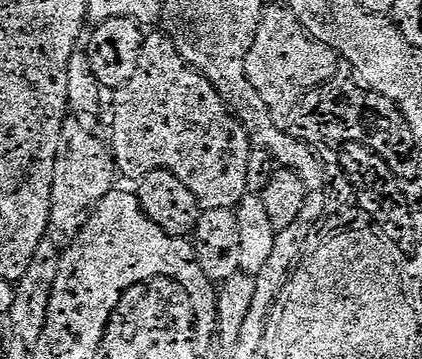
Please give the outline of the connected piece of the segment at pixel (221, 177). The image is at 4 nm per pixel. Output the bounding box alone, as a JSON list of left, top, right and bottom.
[109,33,253,211]

